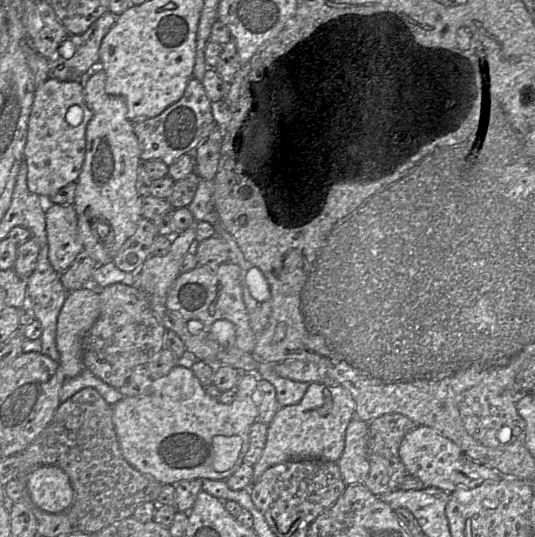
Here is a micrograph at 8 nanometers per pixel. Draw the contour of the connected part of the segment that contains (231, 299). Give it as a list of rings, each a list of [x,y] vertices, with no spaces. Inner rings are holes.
[[[228,261],[217,268],[198,265],[180,274],[169,290],[165,304],[169,310],[179,312],[186,320],[201,322],[207,330],[218,320],[231,322],[235,326],[233,345],[244,352],[253,352],[257,335],[250,325],[240,285],[240,269],[236,264]]]

